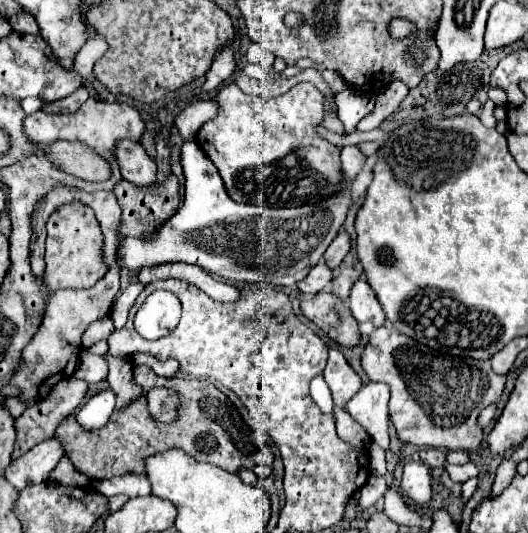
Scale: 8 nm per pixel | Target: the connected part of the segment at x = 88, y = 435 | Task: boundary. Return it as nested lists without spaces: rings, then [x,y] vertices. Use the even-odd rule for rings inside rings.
[[[146,365],[134,366],[134,382],[142,388],[142,394],[132,400],[122,410],[114,412],[106,426],[98,430],[84,430],[74,414],[64,418],[56,428],[56,438],[60,438],[66,456],[72,460],[74,468],[88,476],[92,482],[122,476],[128,472],[142,472],[144,474],[144,458],[148,454],[164,452],[172,446],[182,448],[186,454],[194,456],[196,460],[210,462],[220,466],[228,472],[238,472],[240,468],[254,468],[256,464],[272,464],[274,454],[268,444],[258,446],[254,442],[252,430],[240,418],[236,406],[222,394],[212,382],[196,380],[196,378],[162,378],[154,374]],[[152,388],[166,388],[178,394],[180,408],[178,418],[174,422],[158,422],[152,418],[146,406],[146,394]]]

